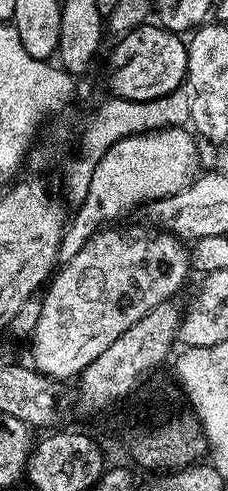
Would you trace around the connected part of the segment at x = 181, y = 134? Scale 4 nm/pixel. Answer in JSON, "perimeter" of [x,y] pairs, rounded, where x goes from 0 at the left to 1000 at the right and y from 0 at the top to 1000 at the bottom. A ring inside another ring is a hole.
{"perimeter":[[[763,259],[737,263],[689,263],[623,273],[583,273],[539,279],[500,289],[439,322],[417,328],[412,348],[404,350],[390,383],[373,403],[342,413],[342,428],[325,440],[316,434],[307,452],[272,466],[268,493],[250,511],[250,532],[263,540],[289,538],[346,517],[377,493],[461,456],[566,424],[605,415],[627,420],[715,401],[759,399],[825,383],[877,352],[873,318],[864,314],[860,279],[816,259]]]}

